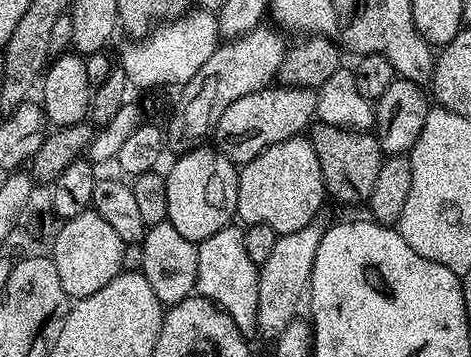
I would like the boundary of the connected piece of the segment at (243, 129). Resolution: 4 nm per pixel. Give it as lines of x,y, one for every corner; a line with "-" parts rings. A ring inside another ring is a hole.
272,85
262,87
249,97
240,97
221,113
213,132
214,146
236,165
253,161
265,149
281,141
289,141
294,135
303,135
316,122
317,94
309,88

